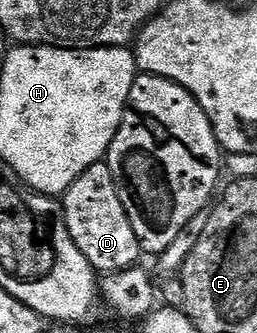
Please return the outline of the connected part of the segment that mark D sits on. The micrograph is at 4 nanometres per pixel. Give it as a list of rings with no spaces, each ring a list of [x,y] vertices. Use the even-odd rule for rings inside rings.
[[[105,162],[84,170],[84,174],[80,174],[66,195],[61,197],[60,203],[68,234],[72,234],[72,242],[80,246],[80,254],[88,258],[95,273],[123,272],[125,268],[135,267],[141,261],[138,259],[143,259],[144,253],[136,238],[136,230],[132,230],[128,214],[124,214],[124,202],[120,202],[116,178],[112,178],[112,170]]]

